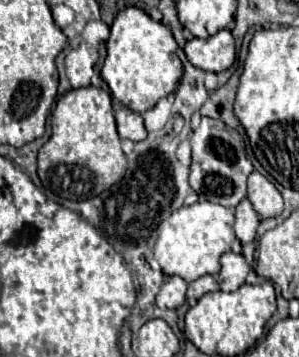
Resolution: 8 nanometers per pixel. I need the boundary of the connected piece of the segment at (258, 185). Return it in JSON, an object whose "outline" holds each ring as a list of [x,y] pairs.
{"outline":[[[253,172],[249,176],[247,200],[253,204],[261,218],[275,218],[283,212],[283,198],[279,190],[259,172]]]}

